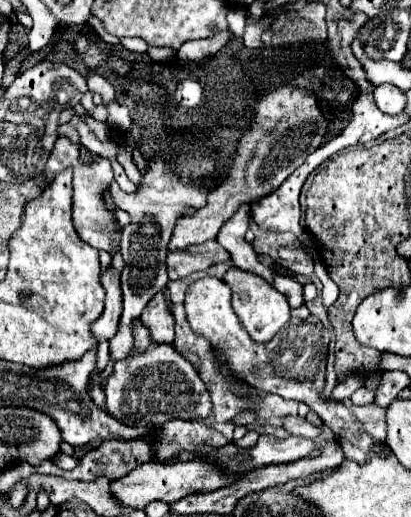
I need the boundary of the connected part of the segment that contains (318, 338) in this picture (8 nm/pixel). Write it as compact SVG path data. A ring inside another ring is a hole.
M205 277L195 281L187 289L185 297L185 311L187 319L193 331L203 335L211 349L225 355L229 371L245 381L251 387L257 387L263 393L275 393L283 399L297 399L307 403L325 425L333 429L337 437L341 437L347 447L343 449L347 459L355 459L357 463L363 463L367 457L367 451L377 443L369 433L361 429L355 415L351 411L339 411L339 403L327 403L321 397L321 389L325 383L325 363L327 363L327 345L329 337L321 321L313 315L309 315L305 321L291 317L291 321L279 331L269 343L255 343L249 333L239 323L237 315L231 307L231 289L213 277Z

